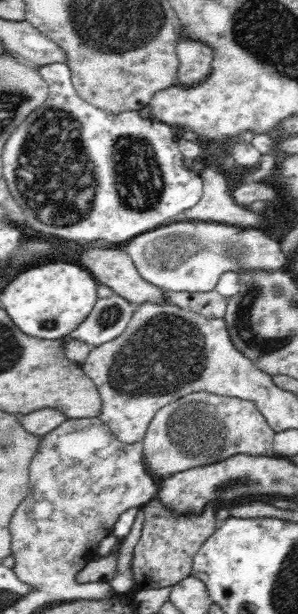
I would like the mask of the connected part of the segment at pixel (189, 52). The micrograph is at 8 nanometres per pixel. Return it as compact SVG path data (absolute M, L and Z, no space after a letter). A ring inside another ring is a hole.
M178 30L178 80L176 86L194 86L212 72L214 48L202 40L180 36Z

